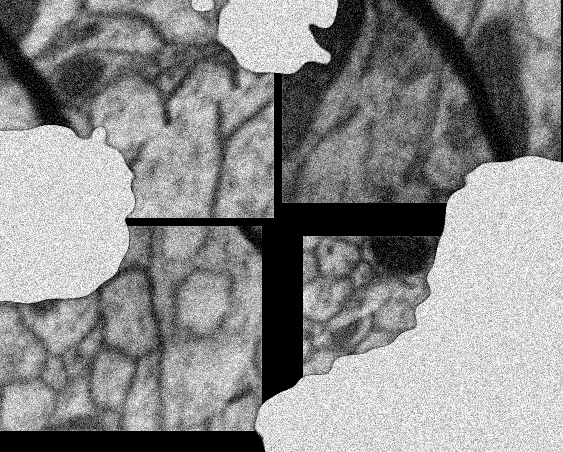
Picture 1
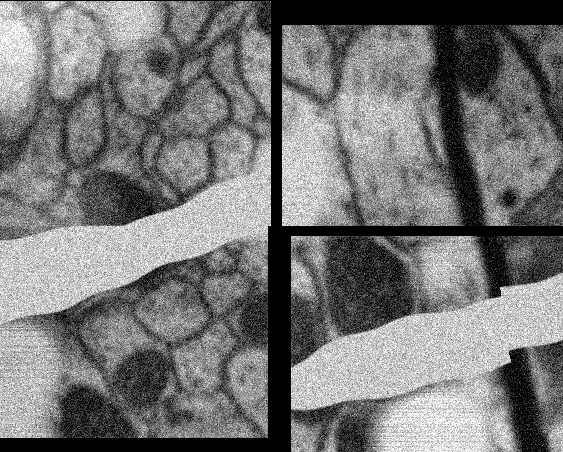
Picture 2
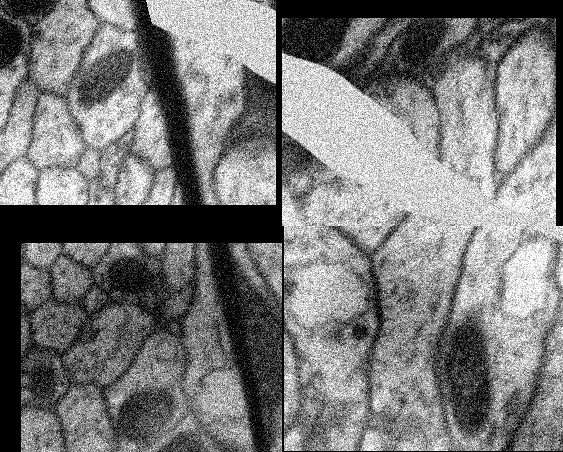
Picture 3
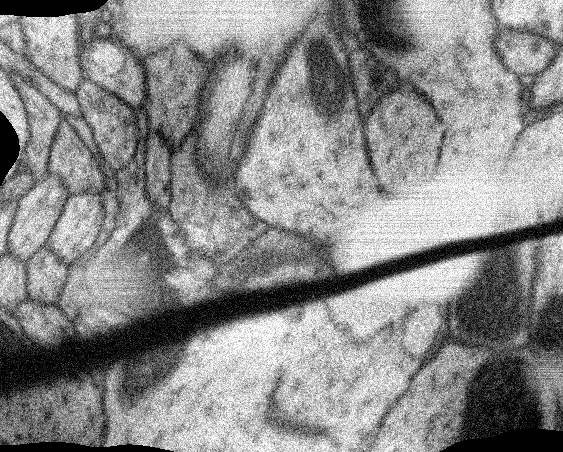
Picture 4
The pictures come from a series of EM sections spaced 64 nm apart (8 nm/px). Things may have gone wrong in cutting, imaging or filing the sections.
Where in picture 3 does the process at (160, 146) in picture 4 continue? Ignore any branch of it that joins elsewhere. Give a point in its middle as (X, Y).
(136, 179)

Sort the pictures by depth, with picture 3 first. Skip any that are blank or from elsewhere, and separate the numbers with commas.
3, 1, 2, 4

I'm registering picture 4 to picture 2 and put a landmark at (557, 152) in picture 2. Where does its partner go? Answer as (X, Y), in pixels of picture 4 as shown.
(250, 196)

